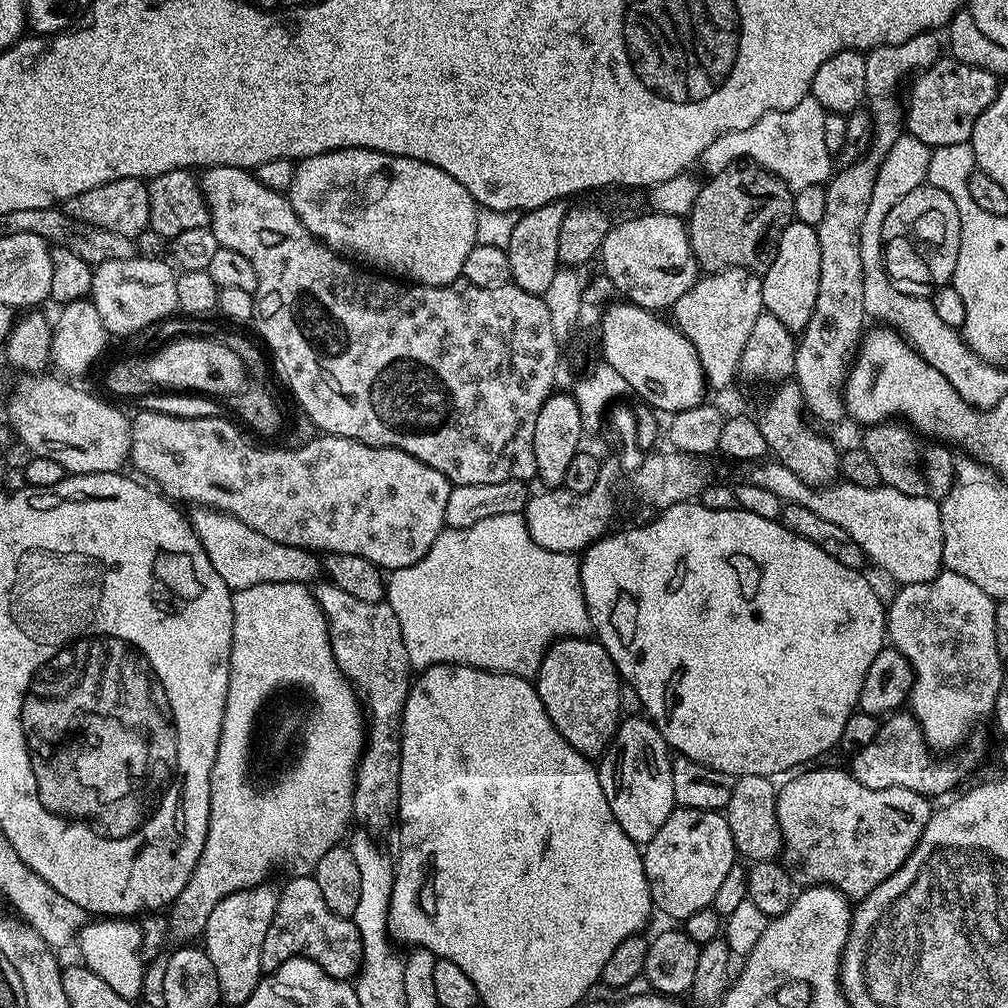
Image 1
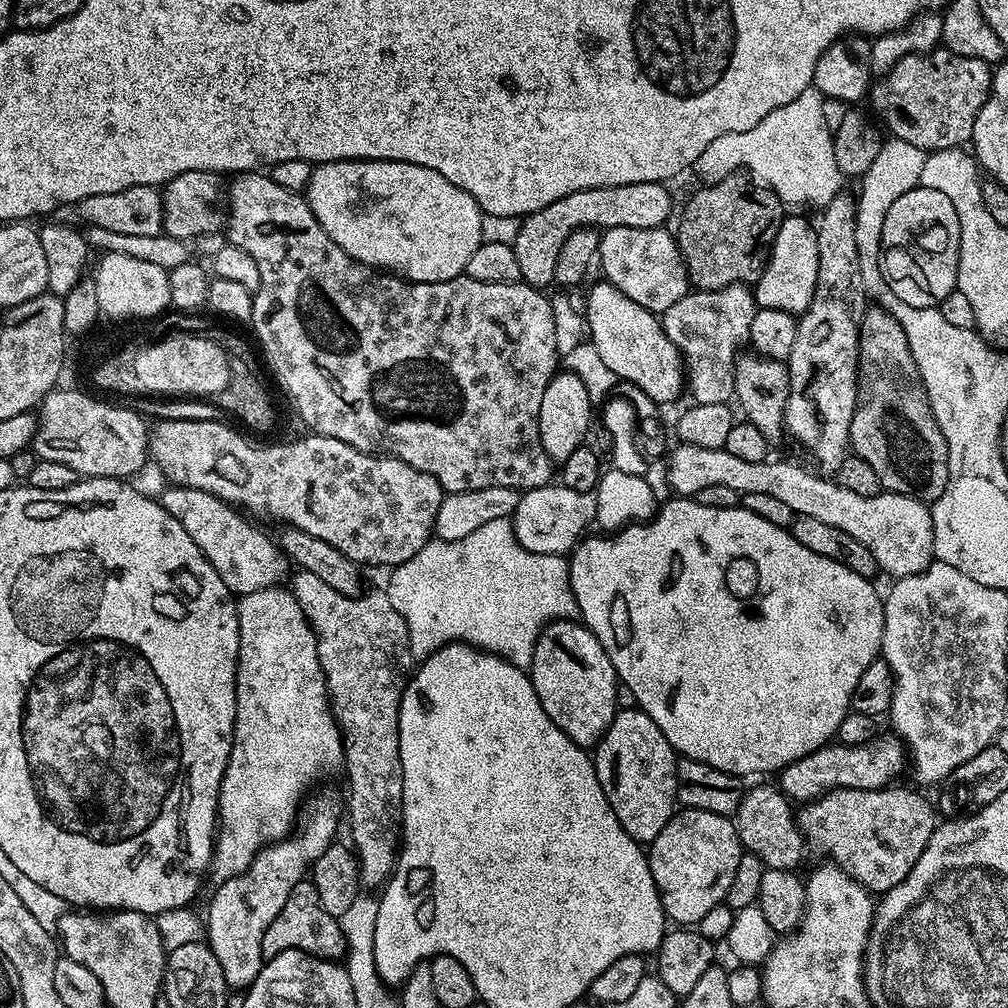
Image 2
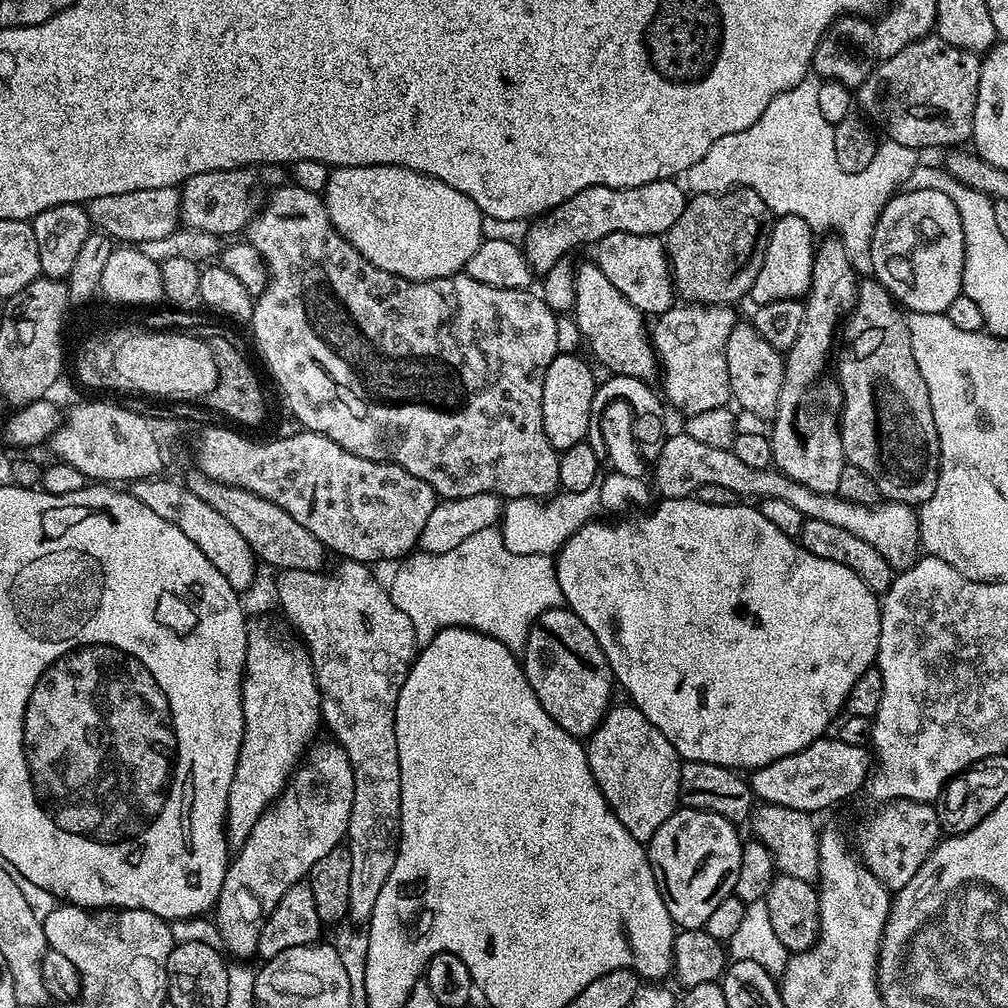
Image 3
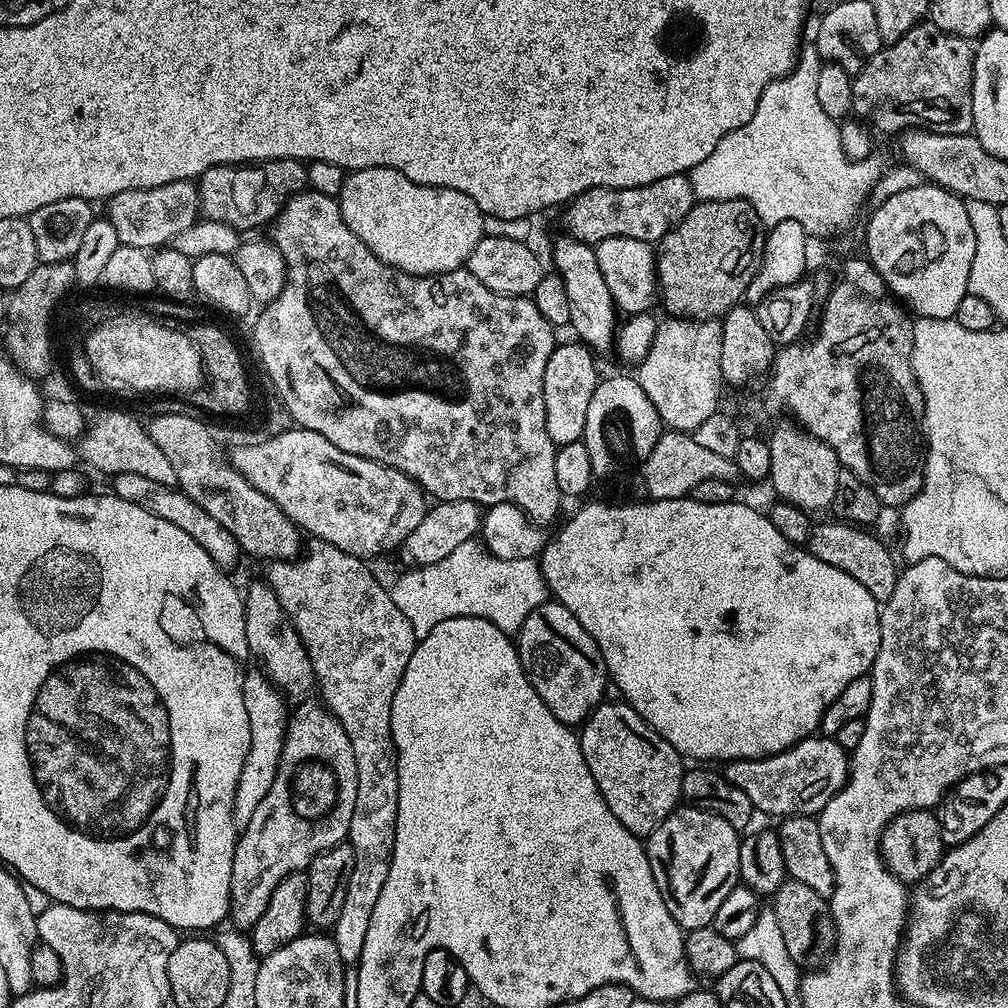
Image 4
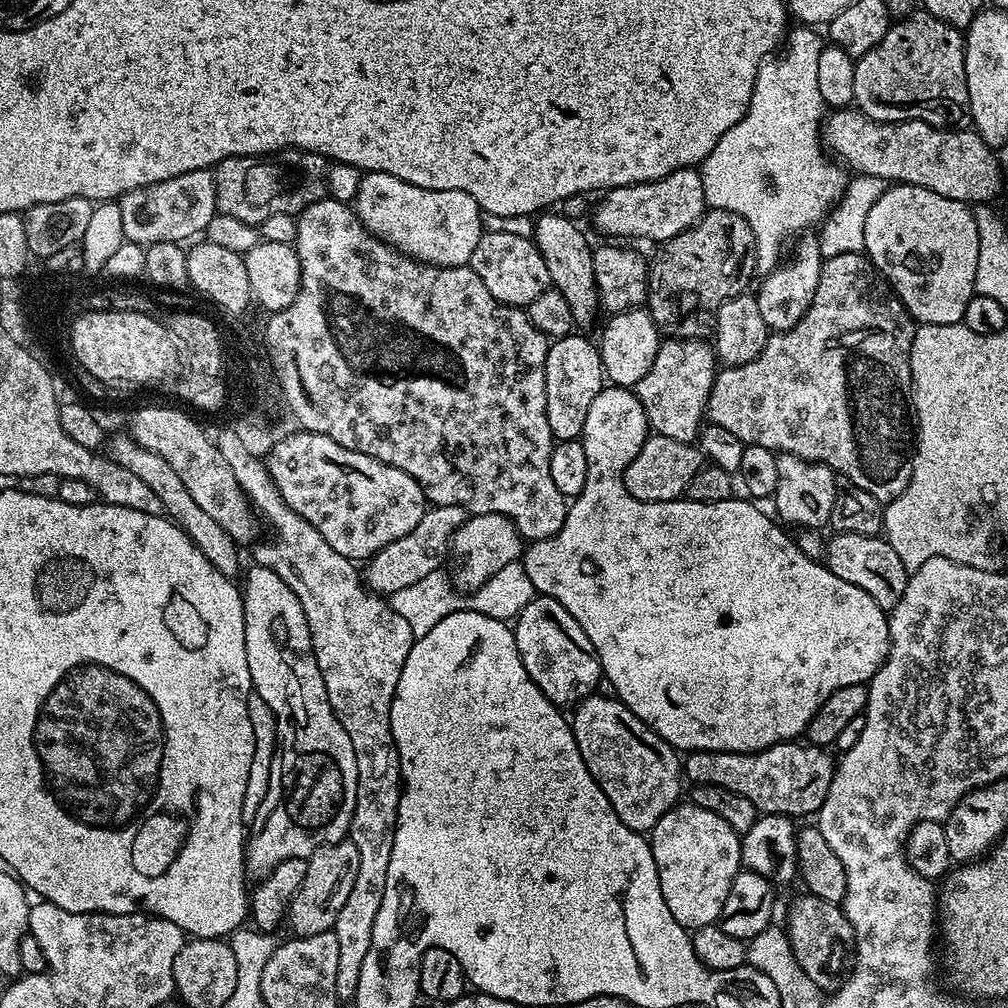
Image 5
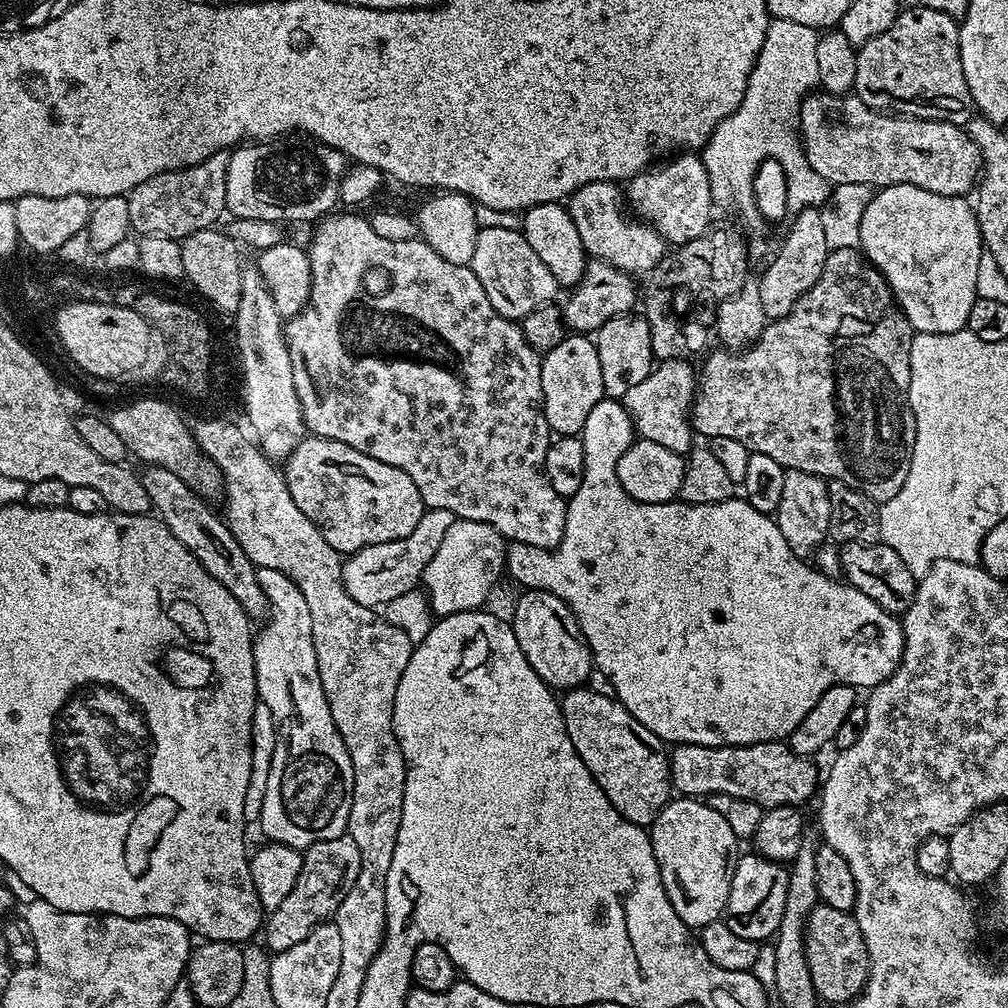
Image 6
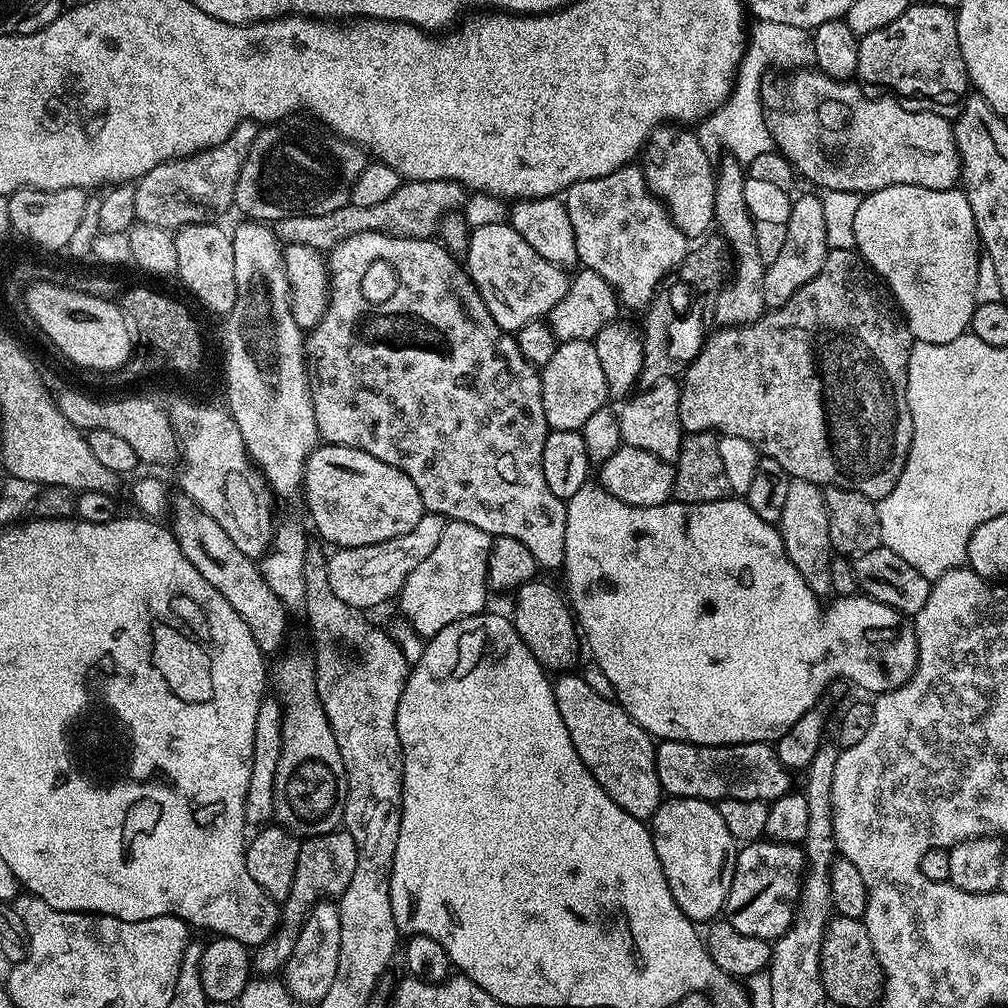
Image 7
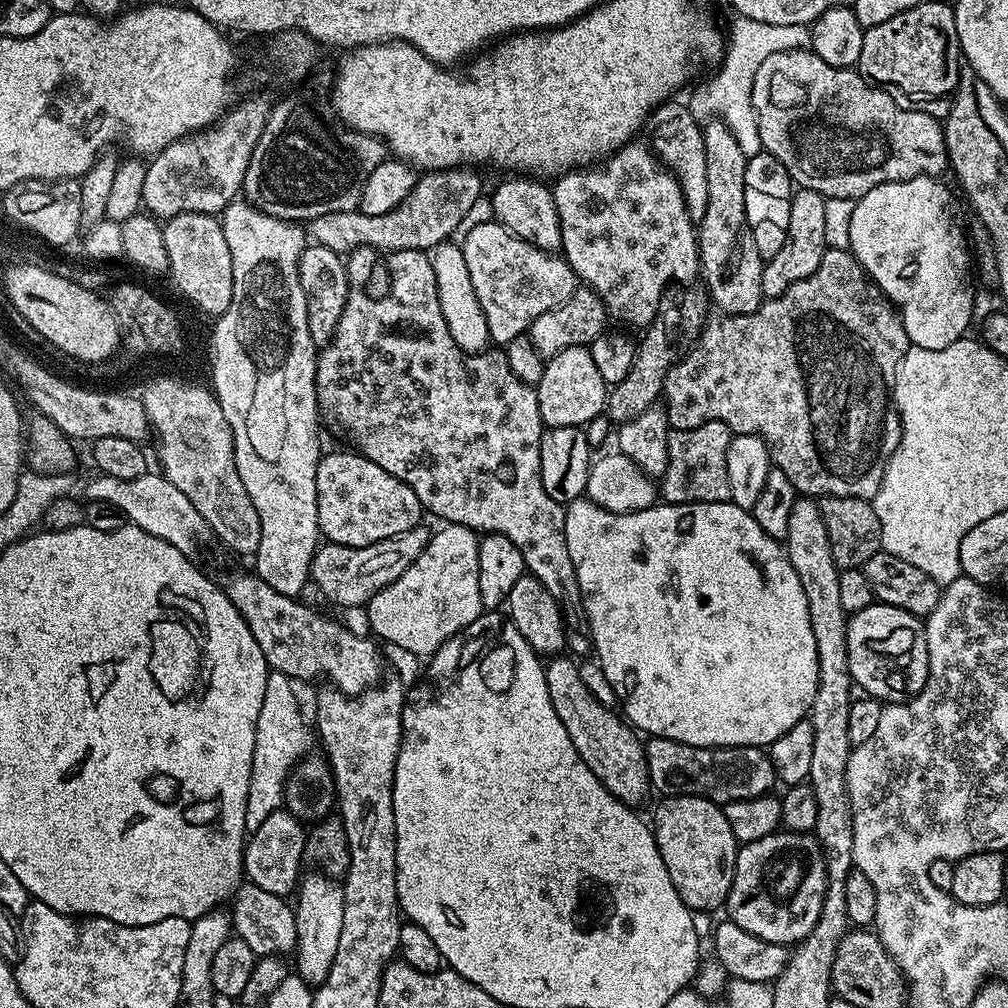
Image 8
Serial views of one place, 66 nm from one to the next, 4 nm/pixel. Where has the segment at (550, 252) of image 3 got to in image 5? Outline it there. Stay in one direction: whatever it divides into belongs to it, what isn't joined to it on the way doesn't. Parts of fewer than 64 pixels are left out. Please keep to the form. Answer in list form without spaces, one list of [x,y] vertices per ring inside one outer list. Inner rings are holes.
[[[695,167],[679,168],[666,178],[661,180],[651,180],[645,184],[631,184],[621,188],[610,188],[603,193],[600,205],[596,208],[592,220],[596,223],[596,228],[600,232],[605,232],[608,238],[624,238],[629,236],[632,240],[658,240],[665,242],[682,234],[687,228],[699,222],[700,217],[706,211],[704,195],[702,194],[702,178]]]

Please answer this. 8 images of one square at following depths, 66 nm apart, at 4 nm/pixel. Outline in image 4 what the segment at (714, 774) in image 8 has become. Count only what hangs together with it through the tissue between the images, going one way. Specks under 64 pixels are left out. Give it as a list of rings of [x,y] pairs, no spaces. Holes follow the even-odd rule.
[[[813,734],[804,740],[799,740],[794,746],[782,750],[773,756],[763,756],[757,760],[730,760],[723,765],[722,771],[725,778],[734,782],[738,790],[750,798],[753,809],[757,813],[765,812],[768,816],[810,816],[815,817],[842,790],[842,786],[848,780],[848,769],[850,767],[850,756],[846,749],[831,736]]]

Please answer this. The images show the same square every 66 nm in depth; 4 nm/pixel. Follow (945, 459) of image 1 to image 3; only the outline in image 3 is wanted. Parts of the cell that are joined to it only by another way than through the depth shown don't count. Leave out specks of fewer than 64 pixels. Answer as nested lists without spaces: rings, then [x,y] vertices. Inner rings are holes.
[[[864,278],[856,289],[856,304],[843,321],[842,336],[852,340],[834,356],[840,392],[844,395],[844,405],[838,408],[844,459],[866,473],[866,478],[878,486],[885,501],[922,505],[932,497],[938,484],[940,443],[938,430],[934,426],[934,414],[930,410],[930,390],[926,390],[922,370],[918,370],[918,362],[914,362],[907,315],[897,307],[892,295],[879,280]]]

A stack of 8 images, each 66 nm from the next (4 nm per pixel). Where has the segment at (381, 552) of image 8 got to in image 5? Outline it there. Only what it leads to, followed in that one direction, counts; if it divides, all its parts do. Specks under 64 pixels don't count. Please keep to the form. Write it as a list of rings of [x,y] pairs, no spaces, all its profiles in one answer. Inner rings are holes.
[[[458,506],[429,507],[422,514],[422,522],[406,534],[406,538],[398,538],[398,542],[390,542],[378,554],[374,554],[363,565],[362,579],[371,591],[377,594],[391,594],[403,590],[406,586],[414,586],[414,582],[422,582],[426,574],[441,571],[444,559],[449,559],[452,547],[452,536],[464,524],[466,513]]]

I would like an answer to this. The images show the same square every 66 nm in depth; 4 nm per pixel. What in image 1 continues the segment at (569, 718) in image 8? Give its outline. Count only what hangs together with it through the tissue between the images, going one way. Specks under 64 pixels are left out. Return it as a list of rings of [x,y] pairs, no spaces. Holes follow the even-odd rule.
[[[643,715],[621,719],[608,749],[598,760],[602,794],[618,818],[618,826],[637,846],[643,846],[662,830],[662,822],[678,807],[674,798],[672,756],[662,734]]]

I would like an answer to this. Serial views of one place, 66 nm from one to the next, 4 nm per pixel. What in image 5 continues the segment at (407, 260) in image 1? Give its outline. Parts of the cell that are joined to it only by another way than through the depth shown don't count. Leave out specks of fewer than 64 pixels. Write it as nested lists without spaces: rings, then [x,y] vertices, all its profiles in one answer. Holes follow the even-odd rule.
[[[364,172],[361,175],[354,211],[356,217],[363,222],[364,229],[383,240],[389,248],[403,252],[421,264],[433,264],[439,268],[465,267],[472,259],[474,246],[478,246],[486,231],[478,202],[474,202],[470,194],[462,190],[426,190],[422,186],[402,182],[402,178],[394,178],[394,174],[385,172]]]

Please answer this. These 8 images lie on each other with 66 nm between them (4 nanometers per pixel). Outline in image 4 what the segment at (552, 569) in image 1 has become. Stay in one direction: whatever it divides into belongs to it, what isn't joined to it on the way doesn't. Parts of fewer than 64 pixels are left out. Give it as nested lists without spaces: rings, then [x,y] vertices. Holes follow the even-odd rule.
[[[476,538],[462,542],[462,546],[453,550],[447,558],[442,558],[442,562],[409,569],[397,578],[396,585],[391,585],[390,591],[394,606],[406,614],[418,638],[430,634],[438,622],[459,616],[486,618],[486,622],[494,622],[498,630],[516,634],[522,622],[526,622],[526,614],[550,596],[548,584],[535,559],[498,558]]]

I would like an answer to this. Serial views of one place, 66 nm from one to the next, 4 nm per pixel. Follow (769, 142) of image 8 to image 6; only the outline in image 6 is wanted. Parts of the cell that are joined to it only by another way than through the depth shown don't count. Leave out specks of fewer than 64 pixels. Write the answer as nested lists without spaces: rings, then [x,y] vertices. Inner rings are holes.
[[[816,90],[805,96],[800,102],[798,131],[810,166],[832,186],[864,183],[873,190],[879,190],[909,184],[930,190],[930,194],[967,197],[975,189],[982,167],[978,146],[974,146],[961,125],[882,112],[866,106],[866,102],[862,102],[854,94],[835,96],[833,92]]]

